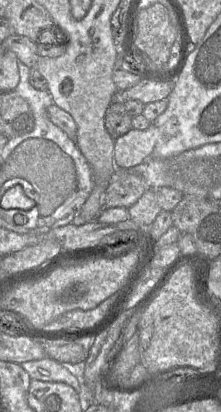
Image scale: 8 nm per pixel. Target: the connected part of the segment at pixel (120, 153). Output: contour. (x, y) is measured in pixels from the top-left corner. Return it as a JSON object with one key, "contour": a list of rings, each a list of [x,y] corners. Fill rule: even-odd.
{"contour":[[[153,123],[145,130],[131,129],[115,139],[114,162],[118,169],[135,167],[152,156],[158,139]]]}

